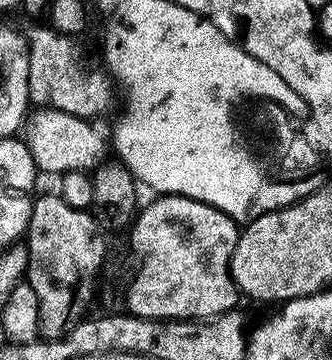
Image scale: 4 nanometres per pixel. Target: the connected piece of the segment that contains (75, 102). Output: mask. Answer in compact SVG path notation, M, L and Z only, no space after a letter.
M50 26L35 27L29 31L31 45L31 76L29 89L36 108L64 111L78 119L95 121L98 115L107 115L115 103L116 84L106 70L94 71L87 67L81 52L75 48L76 40L59 35Z

